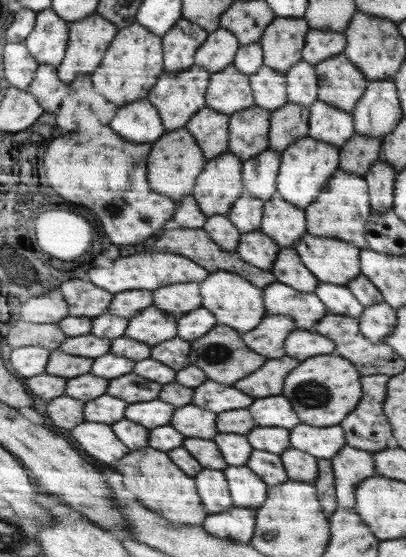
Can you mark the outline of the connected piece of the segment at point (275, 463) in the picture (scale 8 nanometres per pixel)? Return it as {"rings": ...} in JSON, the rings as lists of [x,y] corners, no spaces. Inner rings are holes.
{"rings":[[[253,450],[246,466],[268,485],[278,486],[290,479],[283,465],[282,455],[264,450]]]}

